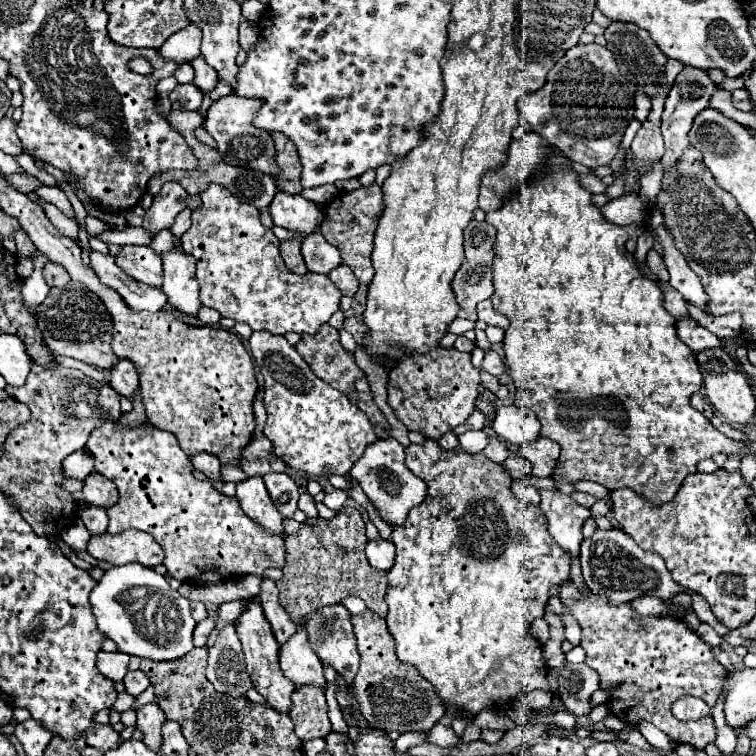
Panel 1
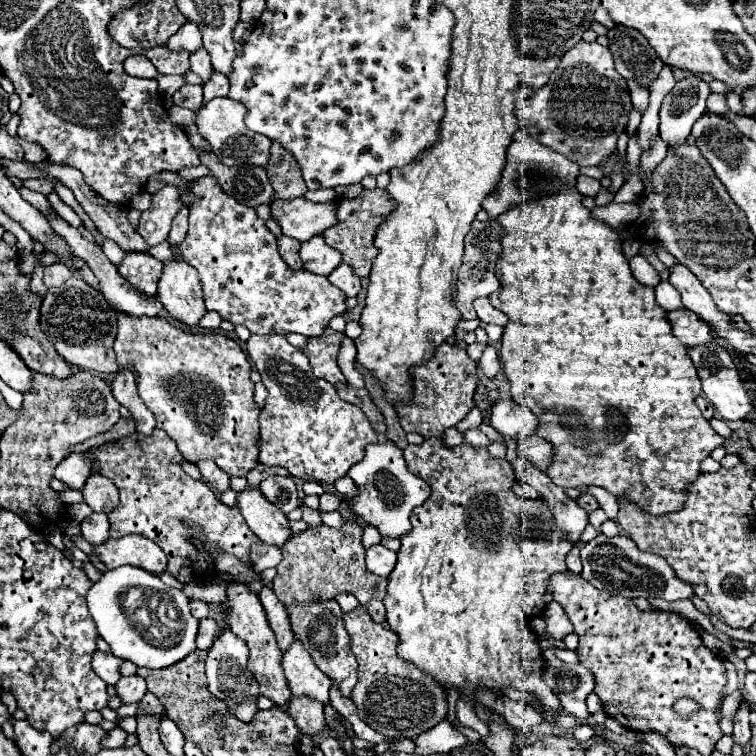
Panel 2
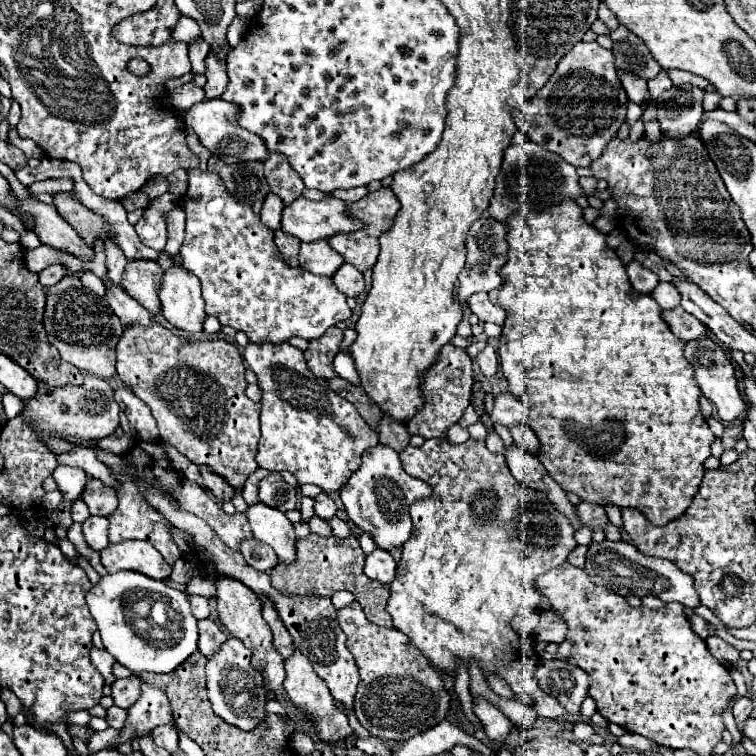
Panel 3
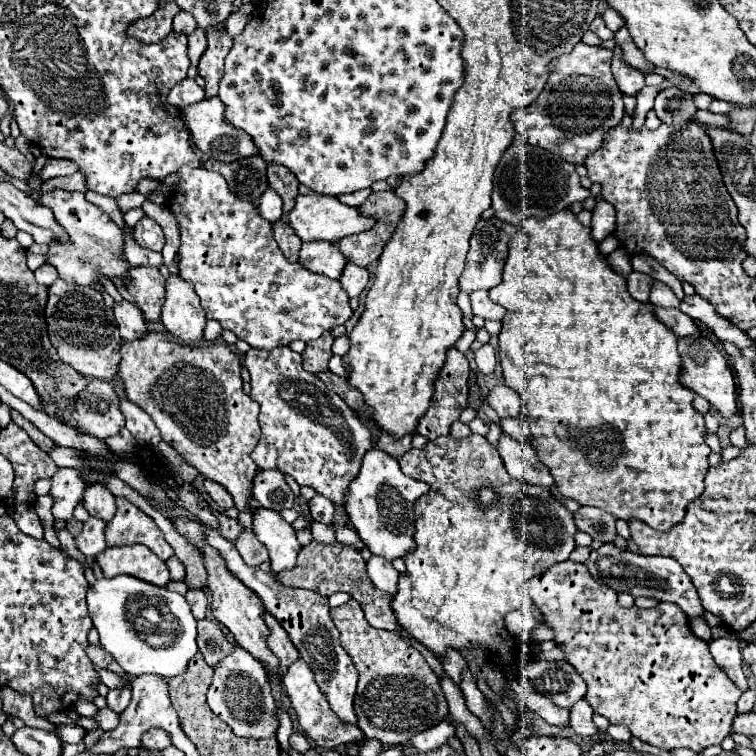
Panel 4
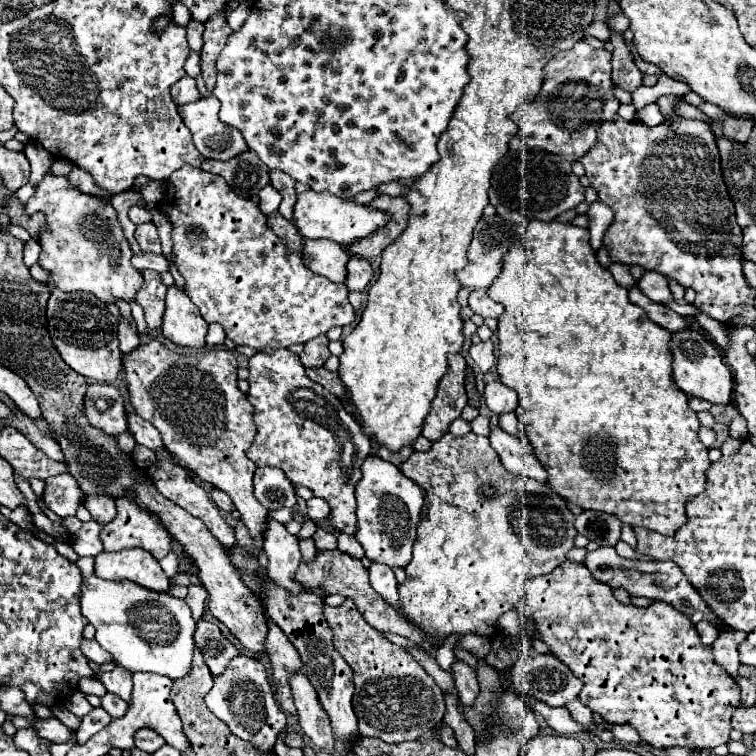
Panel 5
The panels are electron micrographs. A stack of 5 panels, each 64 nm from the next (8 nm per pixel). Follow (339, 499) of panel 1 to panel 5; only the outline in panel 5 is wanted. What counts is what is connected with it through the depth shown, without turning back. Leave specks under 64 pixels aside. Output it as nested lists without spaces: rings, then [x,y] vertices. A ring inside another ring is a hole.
[[[310,498],[308,500],[308,516],[316,522],[316,524],[322,524],[328,520],[330,516],[330,508],[328,508],[328,502],[320,500],[320,498]]]

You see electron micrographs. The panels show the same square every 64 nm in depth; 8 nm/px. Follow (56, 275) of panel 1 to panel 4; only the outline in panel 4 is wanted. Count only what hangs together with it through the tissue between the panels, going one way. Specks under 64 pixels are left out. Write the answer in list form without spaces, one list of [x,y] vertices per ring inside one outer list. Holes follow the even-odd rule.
[[[46,264],[42,268],[38,268],[36,272],[36,282],[44,284],[44,286],[52,286],[58,278],[56,278],[56,268],[52,268],[52,264]]]

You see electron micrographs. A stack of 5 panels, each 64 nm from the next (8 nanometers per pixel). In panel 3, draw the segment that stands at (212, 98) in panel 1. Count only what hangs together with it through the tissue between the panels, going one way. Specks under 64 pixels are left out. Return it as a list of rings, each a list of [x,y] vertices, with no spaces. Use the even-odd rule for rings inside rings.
[[[210,52],[208,58],[206,58],[206,86],[204,86],[204,92],[206,92],[206,98],[214,98],[214,96],[222,96],[224,88],[228,86],[228,76],[226,76],[226,66]]]

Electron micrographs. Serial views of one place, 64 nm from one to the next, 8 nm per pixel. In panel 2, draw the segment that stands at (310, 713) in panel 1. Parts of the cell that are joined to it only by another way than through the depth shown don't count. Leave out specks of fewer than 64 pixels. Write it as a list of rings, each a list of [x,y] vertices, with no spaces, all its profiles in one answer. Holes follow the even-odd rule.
[[[292,696],[286,706],[286,712],[292,716],[302,736],[314,736],[328,730],[328,724],[324,718],[324,706],[312,700],[310,696],[300,696],[300,698]]]

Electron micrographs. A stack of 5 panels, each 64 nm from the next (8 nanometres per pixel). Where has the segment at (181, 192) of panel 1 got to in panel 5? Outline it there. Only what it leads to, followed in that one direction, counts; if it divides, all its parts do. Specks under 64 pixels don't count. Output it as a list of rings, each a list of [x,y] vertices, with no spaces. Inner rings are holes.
[[[150,222],[138,224],[134,236],[136,236],[136,240],[138,240],[138,244],[144,252],[156,252],[156,254],[162,252],[160,238],[158,238],[158,228],[154,224],[150,224]]]

